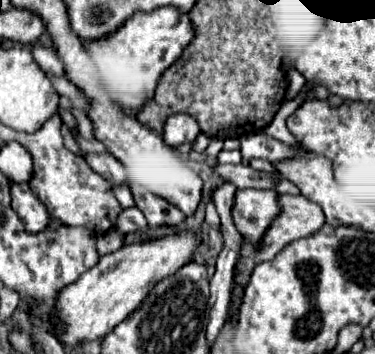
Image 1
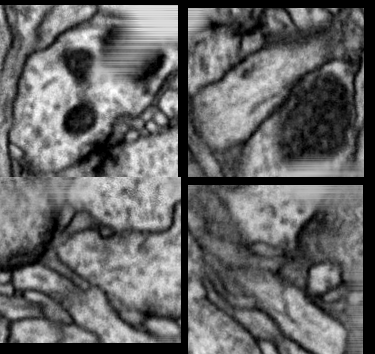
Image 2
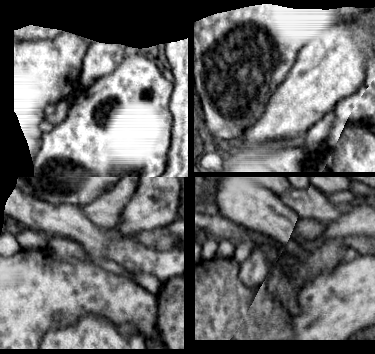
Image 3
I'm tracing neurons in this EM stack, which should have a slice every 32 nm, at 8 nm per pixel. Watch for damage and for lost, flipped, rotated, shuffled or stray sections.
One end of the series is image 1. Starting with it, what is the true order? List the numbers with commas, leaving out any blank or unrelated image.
1, 2, 3

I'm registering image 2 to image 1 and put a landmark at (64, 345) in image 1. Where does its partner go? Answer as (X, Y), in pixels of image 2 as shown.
(210, 144)

